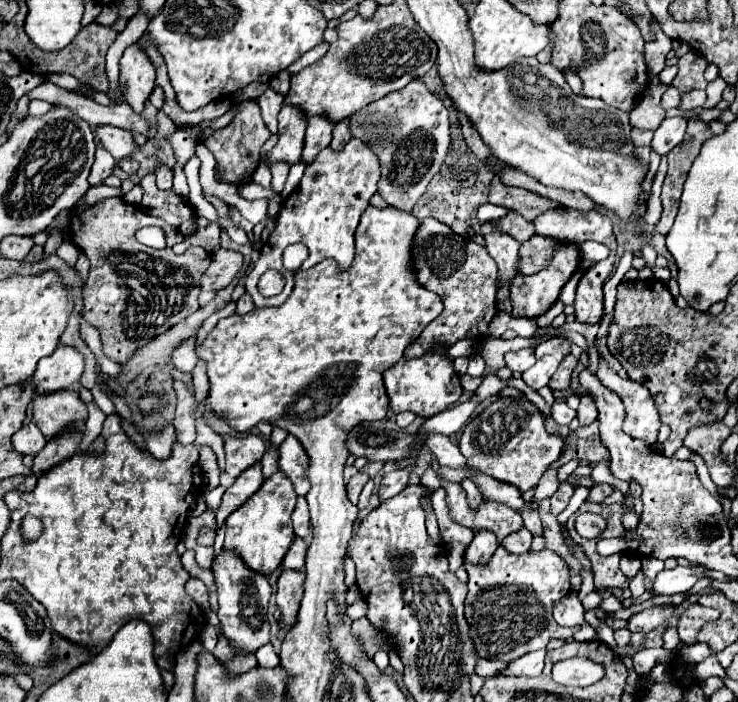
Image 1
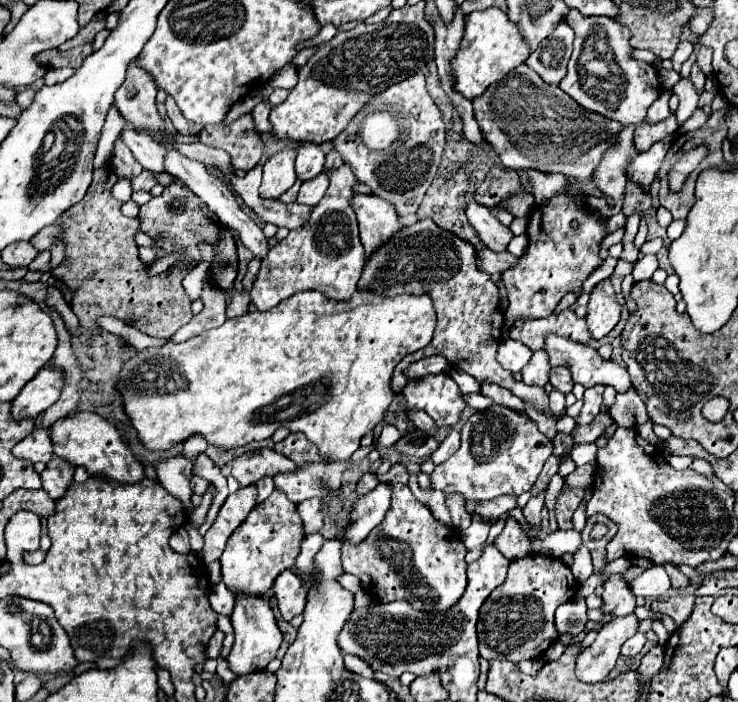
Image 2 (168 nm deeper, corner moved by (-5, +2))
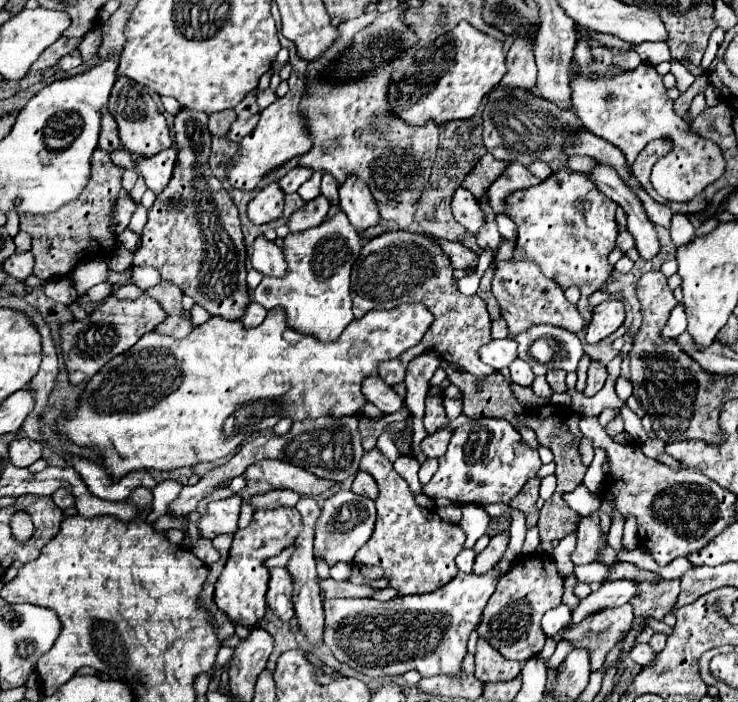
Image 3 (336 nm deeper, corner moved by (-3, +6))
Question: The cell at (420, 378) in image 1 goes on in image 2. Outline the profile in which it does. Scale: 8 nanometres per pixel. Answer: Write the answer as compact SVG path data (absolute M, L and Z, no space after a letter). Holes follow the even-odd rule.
M431 374L421 380L413 380L401 394L407 408L419 408L427 412L439 428L457 424L465 408L459 386L447 374Z

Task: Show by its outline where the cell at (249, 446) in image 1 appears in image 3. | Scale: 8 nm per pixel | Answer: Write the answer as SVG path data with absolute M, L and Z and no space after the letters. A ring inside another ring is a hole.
M261 460L245 470L247 486L241 490L243 498L269 492L273 488L291 488L299 494L323 494L333 484L331 480L321 480L303 468L285 464L283 460Z

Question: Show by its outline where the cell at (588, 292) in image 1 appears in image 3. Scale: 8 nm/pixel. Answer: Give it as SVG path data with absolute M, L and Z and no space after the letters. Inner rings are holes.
M605 300L605 302L601 302L593 310L593 320L587 326L585 340L589 344L595 344L595 342L603 340L611 332L615 332L623 324L623 320L625 320L625 310L623 310L621 300Z

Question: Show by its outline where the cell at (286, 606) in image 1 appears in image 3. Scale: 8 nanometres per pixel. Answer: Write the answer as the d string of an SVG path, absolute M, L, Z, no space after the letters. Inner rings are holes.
M271 568L271 580L267 590L267 604L281 622L295 618L293 612L293 578L285 568Z

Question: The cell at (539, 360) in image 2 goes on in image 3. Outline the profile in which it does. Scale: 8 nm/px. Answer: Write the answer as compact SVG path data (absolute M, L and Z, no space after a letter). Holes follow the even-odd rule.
M521 358L513 360L513 364L509 366L509 370L511 370L511 380L513 380L515 384L531 386L531 384L533 384L533 380L535 380L533 370L531 370L531 368L529 368L529 364L527 364L525 360L521 360Z

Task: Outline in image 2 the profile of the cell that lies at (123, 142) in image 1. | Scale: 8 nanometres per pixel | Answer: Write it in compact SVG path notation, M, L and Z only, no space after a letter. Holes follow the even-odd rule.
M125 128L121 132L125 144L133 152L135 160L145 168L145 170L157 170L157 172L167 172L165 170L165 150L155 144L153 138L143 136L131 128Z

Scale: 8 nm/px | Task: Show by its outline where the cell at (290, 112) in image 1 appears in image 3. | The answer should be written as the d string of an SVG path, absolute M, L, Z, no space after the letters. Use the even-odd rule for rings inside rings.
M273 180L265 188L261 188L257 196L249 202L247 214L255 224L265 224L283 214L283 202L285 202L285 192L281 192L279 180Z

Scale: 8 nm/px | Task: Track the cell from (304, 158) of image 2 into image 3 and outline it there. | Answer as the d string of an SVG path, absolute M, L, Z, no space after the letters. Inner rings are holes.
M297 166L297 168L289 170L289 172L281 178L281 184L279 184L279 186L283 188L285 194L291 194L291 192L297 192L297 188L299 188L303 182L307 182L311 176L313 176L313 172L309 172L309 168Z

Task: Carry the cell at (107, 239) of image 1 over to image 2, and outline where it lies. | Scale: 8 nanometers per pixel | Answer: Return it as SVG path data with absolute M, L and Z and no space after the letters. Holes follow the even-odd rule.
M95 168L93 184L87 196L63 212L55 224L37 232L31 238L31 244L43 252L51 250L57 240L63 242L65 258L57 268L51 270L51 276L63 280L73 288L75 296L71 301L71 309L77 314L81 326L97 328L95 320L99 316L115 316L125 322L135 322L141 332L153 338L169 340L193 318L191 300L185 296L185 290L181 286L181 280L189 270L173 268L153 278L147 276L149 266L139 260L135 244L139 218L131 220L121 214L123 204L111 196L115 182L117 176L111 168Z

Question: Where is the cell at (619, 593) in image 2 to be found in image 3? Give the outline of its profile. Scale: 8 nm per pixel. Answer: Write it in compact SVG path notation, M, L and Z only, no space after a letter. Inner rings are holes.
M623 604L621 608L605 608L605 612L595 612L579 624L573 624L563 634L563 638L573 642L579 640L581 644L585 644L591 652L591 670L599 670L613 644L631 628L631 620L631 604Z

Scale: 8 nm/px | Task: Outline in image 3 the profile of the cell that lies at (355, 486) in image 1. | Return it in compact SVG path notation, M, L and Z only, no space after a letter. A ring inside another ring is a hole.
M357 472L351 490L353 490L355 494L361 494L361 496L367 496L367 498L373 498L373 500L375 500L377 494L379 494L373 476L369 476L367 472Z

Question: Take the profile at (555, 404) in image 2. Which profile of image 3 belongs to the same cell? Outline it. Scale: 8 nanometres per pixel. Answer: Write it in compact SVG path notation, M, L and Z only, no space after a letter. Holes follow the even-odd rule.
M537 376L537 378L535 378L535 382L533 382L533 392L535 392L537 396L545 398L545 400L549 400L549 398L553 396L553 390L549 388L549 384L547 384L547 380L545 380L543 376Z

